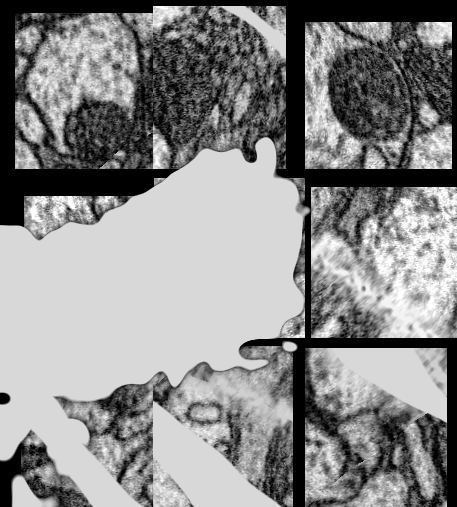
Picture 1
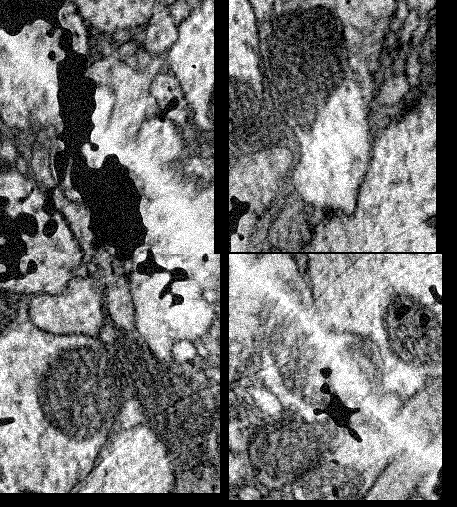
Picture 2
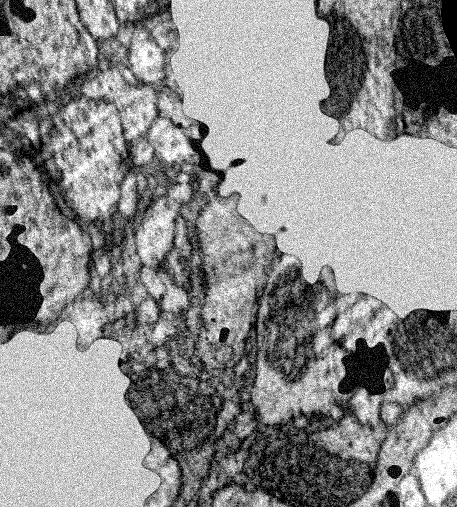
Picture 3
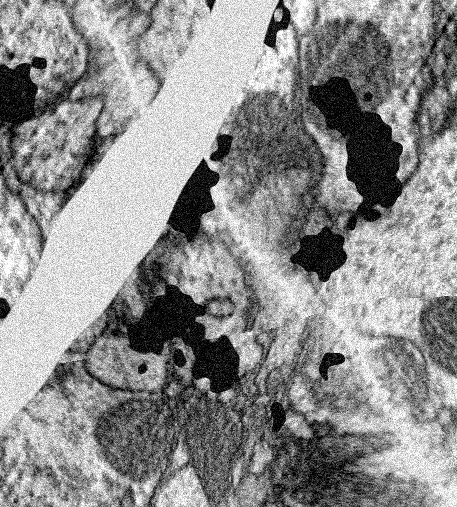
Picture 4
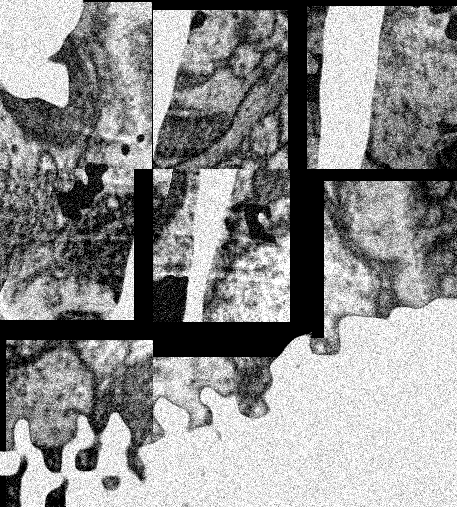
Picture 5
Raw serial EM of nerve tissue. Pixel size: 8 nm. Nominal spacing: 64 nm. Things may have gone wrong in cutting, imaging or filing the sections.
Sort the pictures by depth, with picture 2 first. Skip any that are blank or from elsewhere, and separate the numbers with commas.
2, 4, 1, 5, 3

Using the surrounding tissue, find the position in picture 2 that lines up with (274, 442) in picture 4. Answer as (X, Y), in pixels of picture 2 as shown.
(253, 425)

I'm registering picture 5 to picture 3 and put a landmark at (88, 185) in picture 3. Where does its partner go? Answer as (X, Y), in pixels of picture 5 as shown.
(383, 232)

